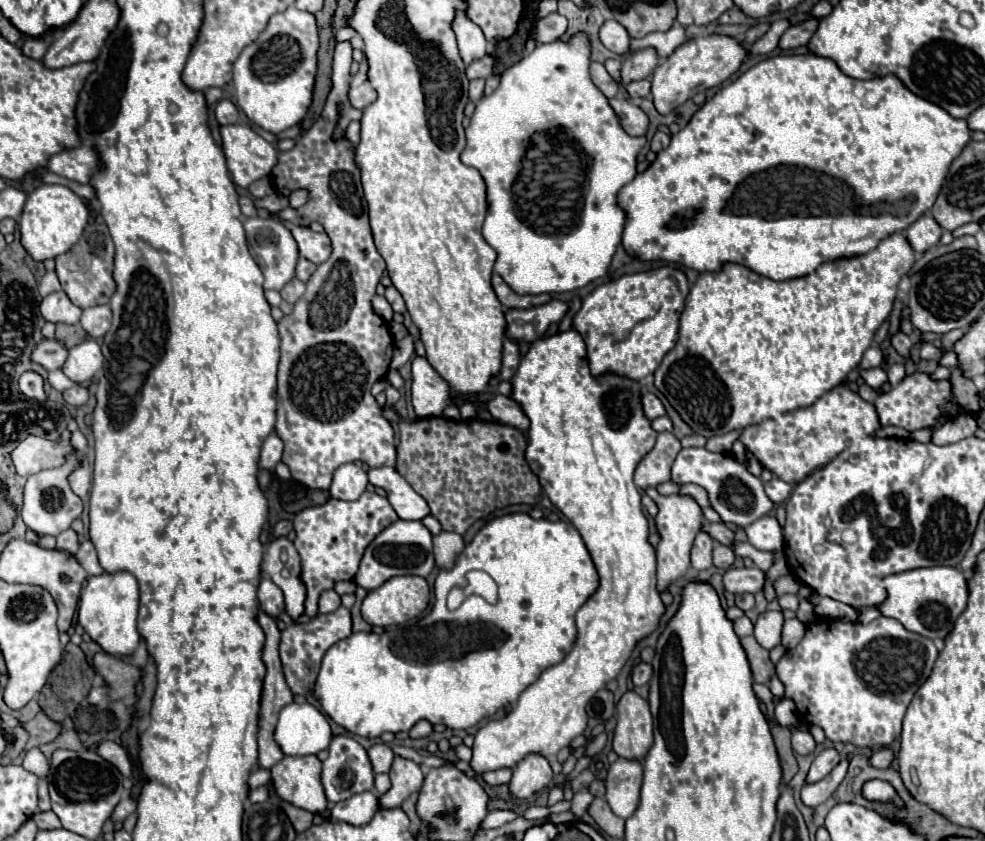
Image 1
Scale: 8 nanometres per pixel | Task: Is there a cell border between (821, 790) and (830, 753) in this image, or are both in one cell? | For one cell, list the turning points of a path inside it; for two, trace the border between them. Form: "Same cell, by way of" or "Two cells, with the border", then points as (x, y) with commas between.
Two cells, with the border (806, 782), (815, 783), (827, 777), (828, 773), (831, 773), (832, 769), (840, 763), (842, 755)

